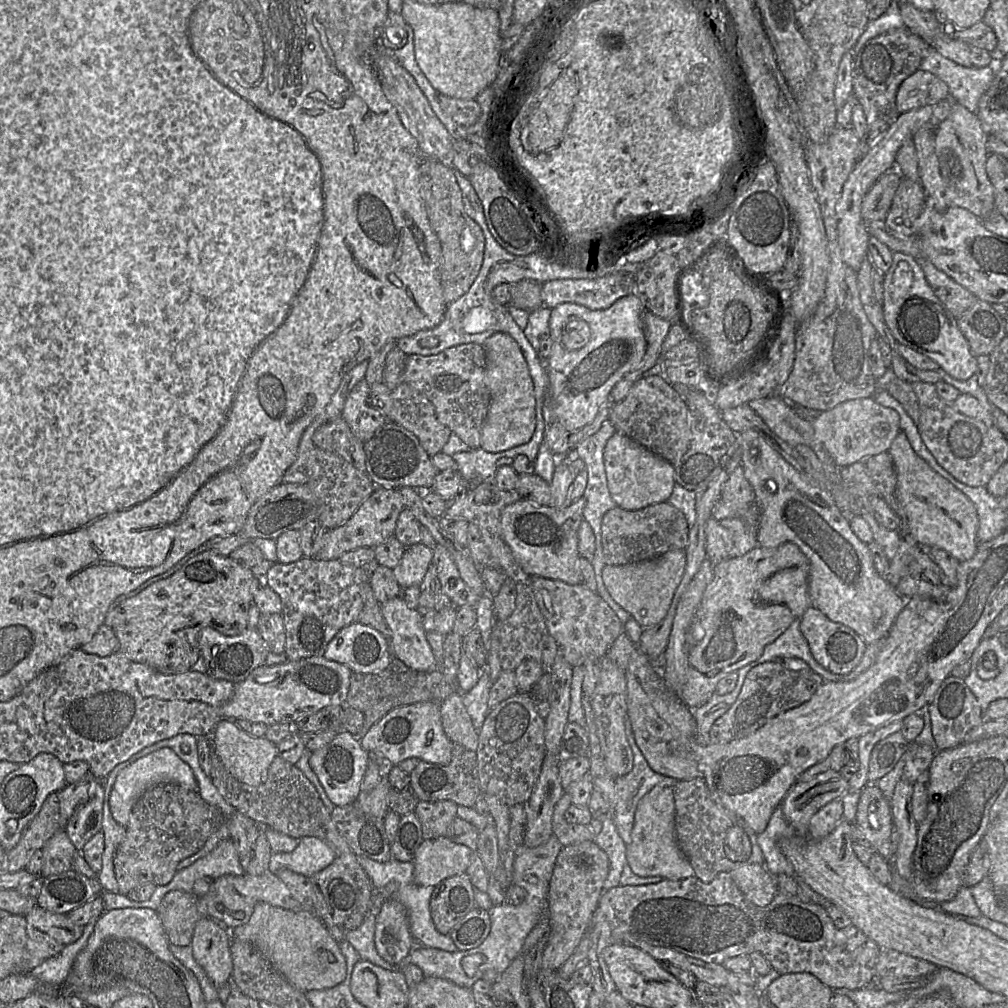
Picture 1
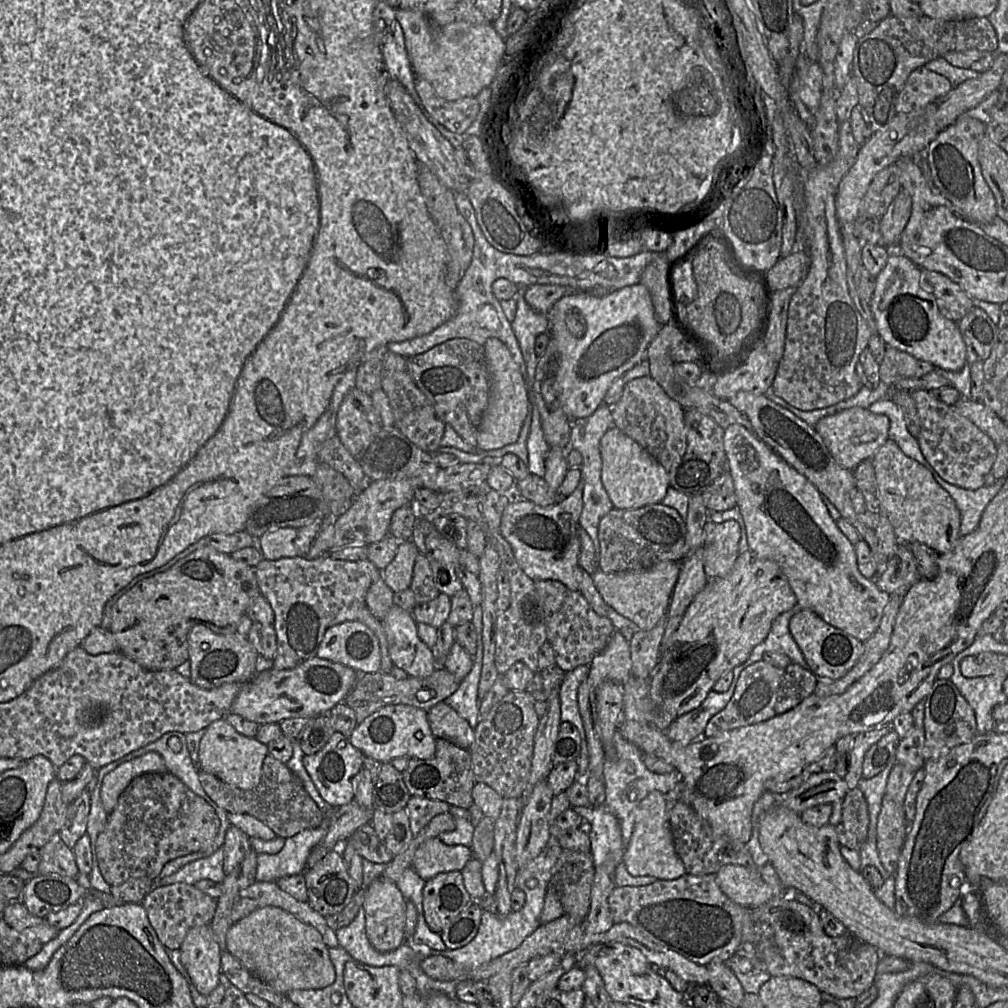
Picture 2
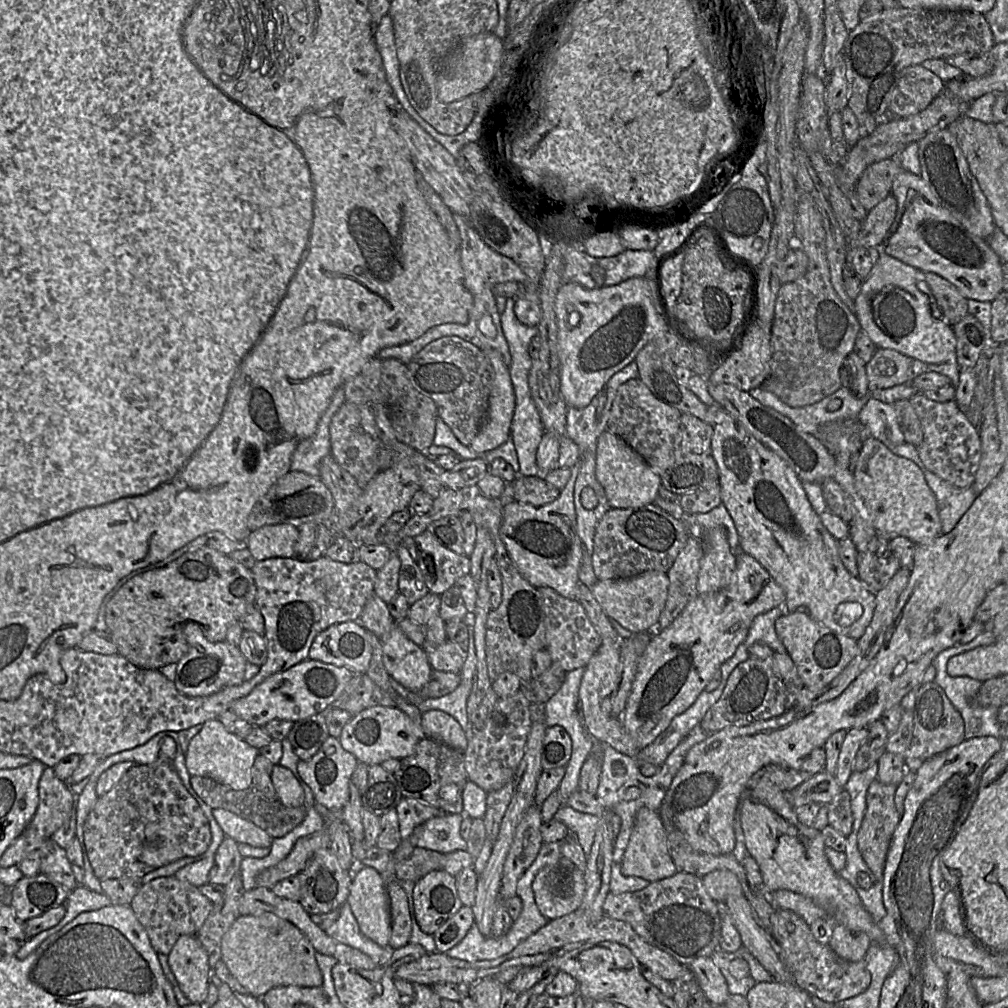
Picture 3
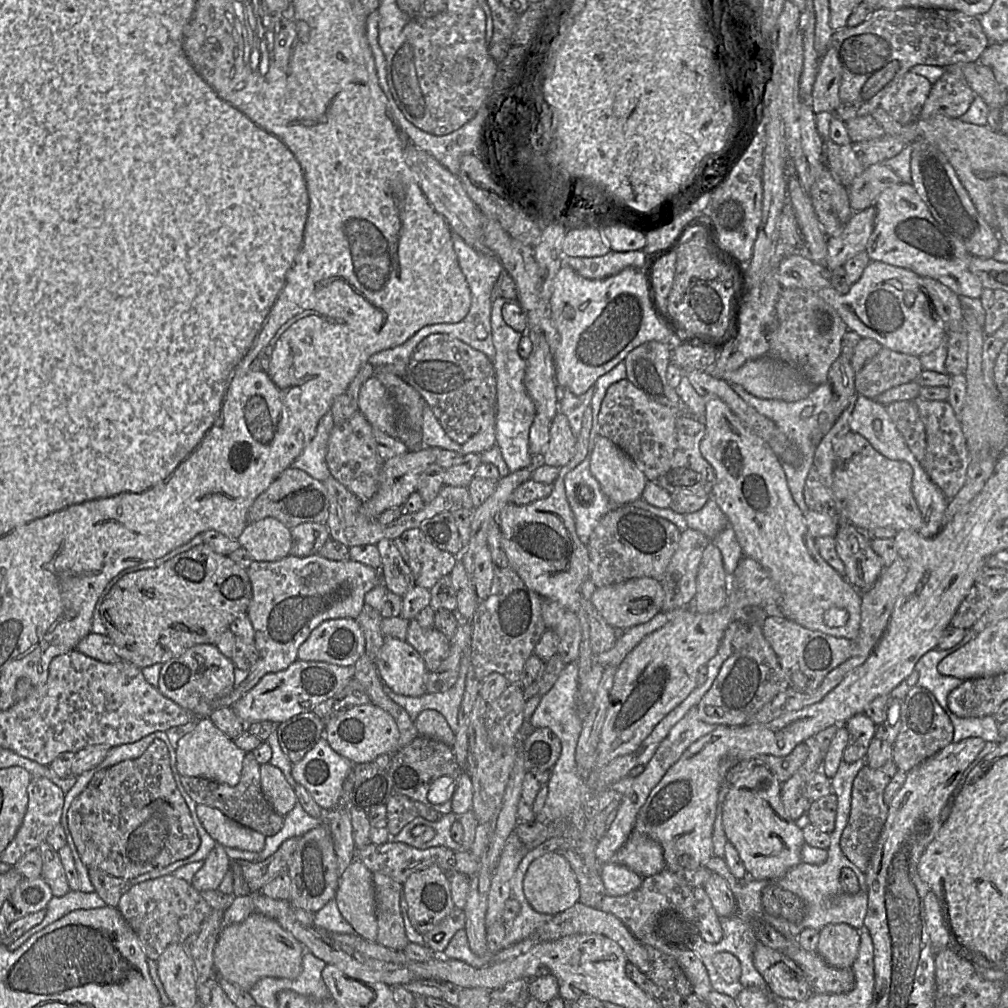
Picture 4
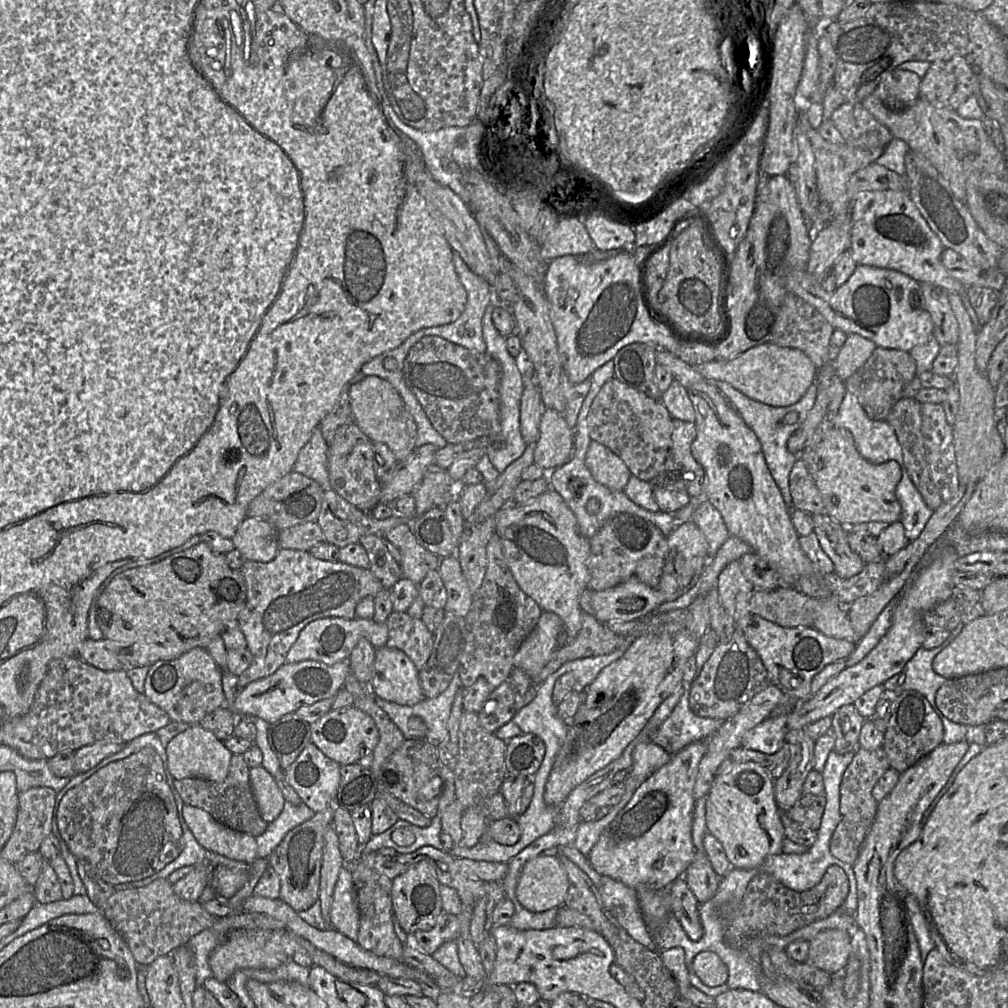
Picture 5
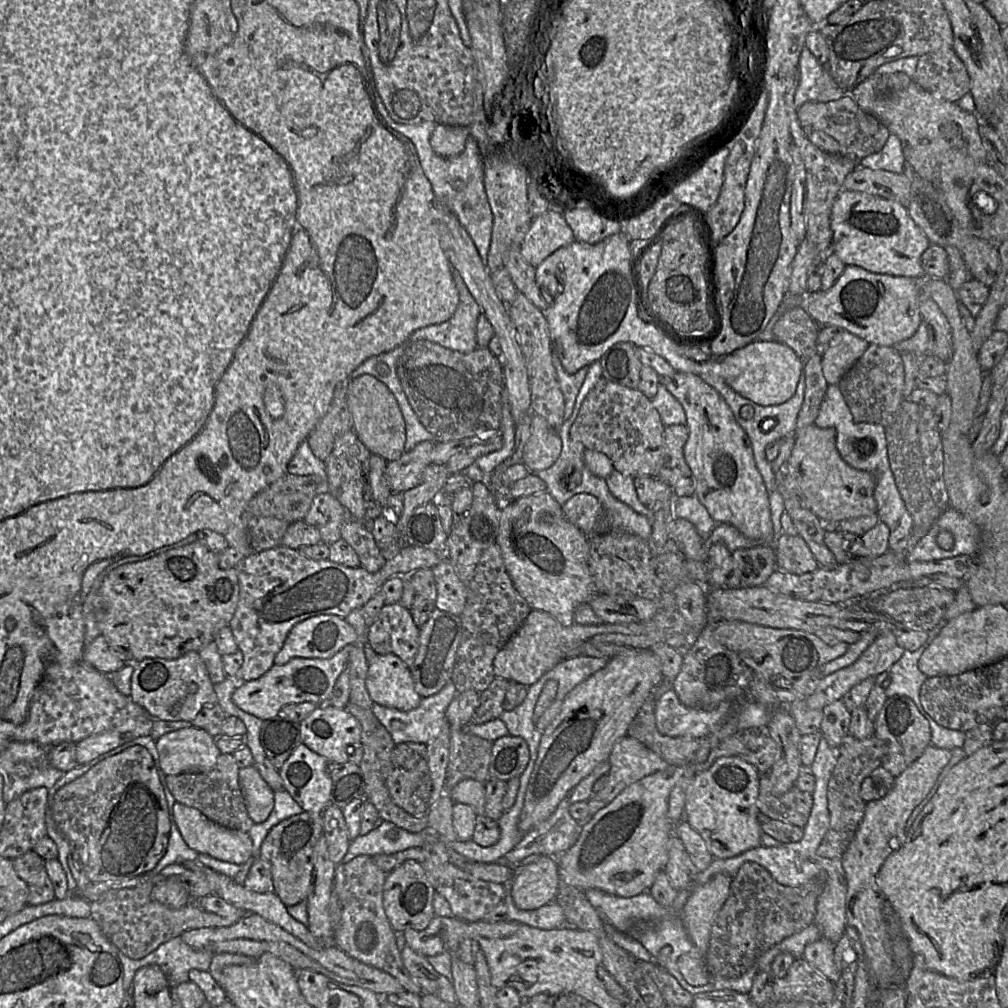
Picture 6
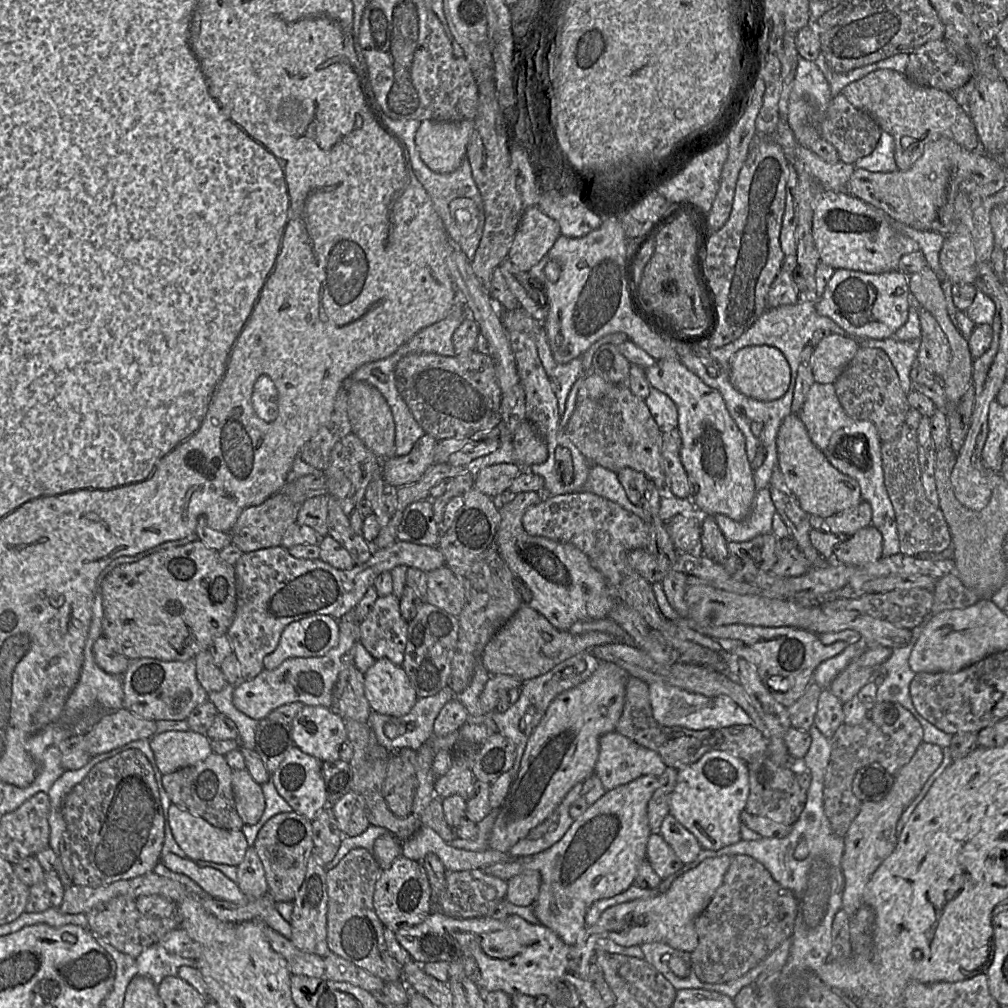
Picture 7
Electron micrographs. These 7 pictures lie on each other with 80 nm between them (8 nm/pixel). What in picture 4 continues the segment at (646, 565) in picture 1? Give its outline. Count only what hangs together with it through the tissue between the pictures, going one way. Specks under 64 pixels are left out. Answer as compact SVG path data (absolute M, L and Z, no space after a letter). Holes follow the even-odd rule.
M651 577L629 579L595 589L591 602L608 624L615 629L629 629L651 620L661 611L664 592L659 580Z

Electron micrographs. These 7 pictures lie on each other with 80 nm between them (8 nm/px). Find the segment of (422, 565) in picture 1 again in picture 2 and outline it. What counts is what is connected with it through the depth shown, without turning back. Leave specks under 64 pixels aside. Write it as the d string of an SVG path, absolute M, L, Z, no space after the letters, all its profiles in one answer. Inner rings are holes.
M411 540L399 543L394 559L382 571L383 580L394 593L410 588L418 554L420 552Z

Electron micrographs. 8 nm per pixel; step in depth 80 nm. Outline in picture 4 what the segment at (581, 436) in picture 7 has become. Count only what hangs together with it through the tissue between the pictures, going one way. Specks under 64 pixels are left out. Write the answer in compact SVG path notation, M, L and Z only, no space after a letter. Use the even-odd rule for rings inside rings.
M622 379L606 391L597 417L598 434L622 449L650 482L671 465L677 445L676 411L648 398L629 380Z

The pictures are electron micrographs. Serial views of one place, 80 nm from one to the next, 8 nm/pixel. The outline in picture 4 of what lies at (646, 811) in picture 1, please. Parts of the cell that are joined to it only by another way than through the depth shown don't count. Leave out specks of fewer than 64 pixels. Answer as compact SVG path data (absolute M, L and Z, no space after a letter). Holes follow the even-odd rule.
M634 831L619 850L618 860L643 878L666 869L662 846L646 833L639 831Z

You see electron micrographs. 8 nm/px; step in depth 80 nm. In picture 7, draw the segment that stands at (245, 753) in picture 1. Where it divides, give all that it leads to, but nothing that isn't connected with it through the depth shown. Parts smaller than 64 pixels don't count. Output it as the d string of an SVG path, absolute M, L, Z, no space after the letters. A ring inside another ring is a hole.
M192 730L167 731L149 739L157 767L164 774L192 766L213 752L206 734Z

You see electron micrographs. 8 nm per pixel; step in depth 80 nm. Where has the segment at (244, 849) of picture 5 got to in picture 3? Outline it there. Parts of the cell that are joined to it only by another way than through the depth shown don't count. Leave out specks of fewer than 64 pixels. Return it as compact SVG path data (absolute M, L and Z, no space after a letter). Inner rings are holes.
M213 809L212 815L225 836L238 844L262 848L271 846L273 838L252 822L223 809Z

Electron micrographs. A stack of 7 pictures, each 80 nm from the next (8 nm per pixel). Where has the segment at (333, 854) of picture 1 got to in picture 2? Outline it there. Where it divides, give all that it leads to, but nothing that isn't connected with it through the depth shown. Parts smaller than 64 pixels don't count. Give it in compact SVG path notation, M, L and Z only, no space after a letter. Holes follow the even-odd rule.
M325 827L303 830L287 838L277 854L259 854L255 881L277 881L282 877L303 874L307 870L309 855L326 835Z

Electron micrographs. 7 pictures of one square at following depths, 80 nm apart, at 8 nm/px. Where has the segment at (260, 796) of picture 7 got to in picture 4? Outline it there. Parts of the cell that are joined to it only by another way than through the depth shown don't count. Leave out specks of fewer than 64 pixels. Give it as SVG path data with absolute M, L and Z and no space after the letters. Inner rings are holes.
M261 765L260 780L265 798L279 815L285 816L298 804L295 791L279 768Z

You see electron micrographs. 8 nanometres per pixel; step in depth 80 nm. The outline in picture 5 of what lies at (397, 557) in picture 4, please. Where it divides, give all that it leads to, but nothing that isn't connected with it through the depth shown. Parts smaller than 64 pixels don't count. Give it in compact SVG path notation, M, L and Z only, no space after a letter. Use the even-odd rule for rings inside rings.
M365 535L358 543L367 552L369 570L381 582L383 589L390 590L403 577L403 572L400 564L388 551L383 536Z

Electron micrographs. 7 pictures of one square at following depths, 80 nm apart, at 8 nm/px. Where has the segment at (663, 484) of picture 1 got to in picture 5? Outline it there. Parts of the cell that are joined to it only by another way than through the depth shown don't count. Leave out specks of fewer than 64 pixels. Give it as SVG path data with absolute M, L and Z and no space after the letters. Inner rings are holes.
M596 441L588 447L585 465L596 481L615 491L623 491L632 476L620 457Z

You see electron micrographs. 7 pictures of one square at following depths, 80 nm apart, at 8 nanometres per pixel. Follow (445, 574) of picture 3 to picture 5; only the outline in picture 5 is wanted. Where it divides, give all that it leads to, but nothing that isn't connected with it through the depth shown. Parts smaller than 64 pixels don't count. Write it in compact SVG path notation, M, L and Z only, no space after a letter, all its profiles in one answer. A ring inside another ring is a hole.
M408 524L393 528L383 538L399 548L403 577L415 584L419 585L429 571L438 569L441 558L417 542Z

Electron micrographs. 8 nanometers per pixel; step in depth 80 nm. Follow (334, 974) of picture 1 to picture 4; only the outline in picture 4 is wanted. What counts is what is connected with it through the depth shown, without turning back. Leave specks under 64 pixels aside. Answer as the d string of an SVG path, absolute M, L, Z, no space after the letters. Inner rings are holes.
M254 912L241 922L222 929L214 949L213 963L224 980L248 991L264 977L298 977L306 952L304 946L277 920Z

